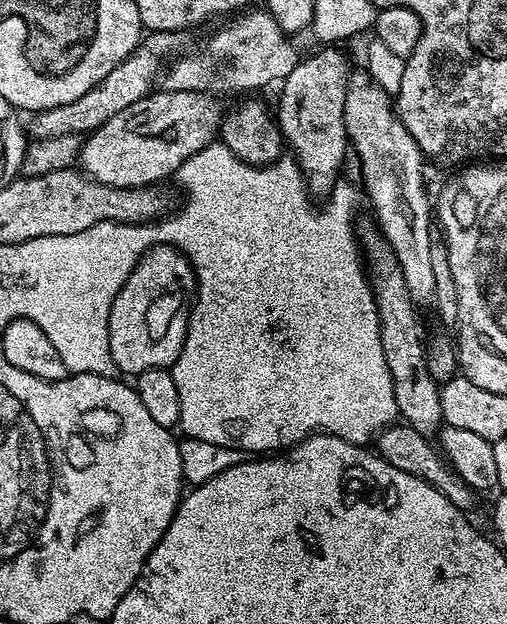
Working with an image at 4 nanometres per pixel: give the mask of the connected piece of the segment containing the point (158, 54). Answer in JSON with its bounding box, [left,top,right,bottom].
[27,30,182,140]

